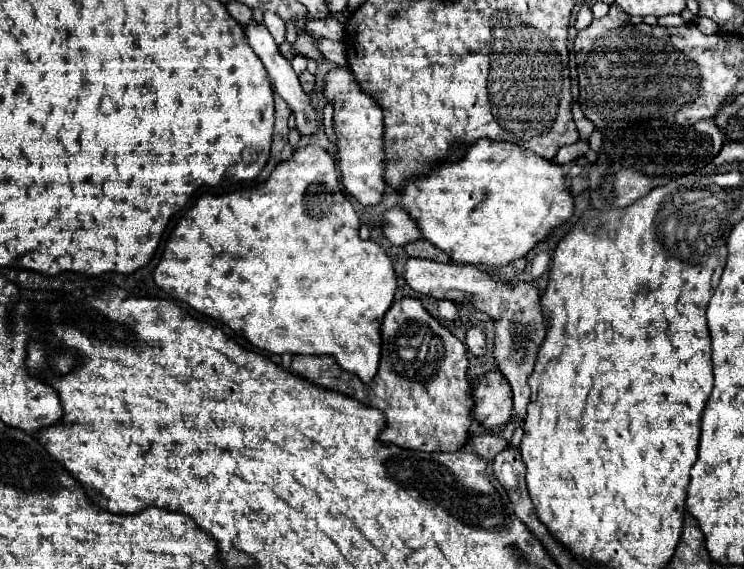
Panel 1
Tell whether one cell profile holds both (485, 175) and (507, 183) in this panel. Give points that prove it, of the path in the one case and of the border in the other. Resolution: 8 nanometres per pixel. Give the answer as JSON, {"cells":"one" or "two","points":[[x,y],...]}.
{"cells":"one","points":[[505,181]]}

